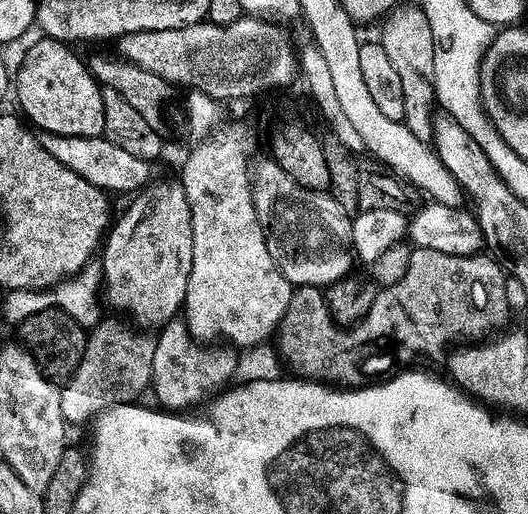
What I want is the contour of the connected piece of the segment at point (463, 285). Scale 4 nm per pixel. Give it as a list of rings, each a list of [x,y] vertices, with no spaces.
[[[413,249],[404,280],[400,284],[379,289],[376,304],[372,304],[372,312],[368,312],[362,322],[349,328],[343,328],[334,322],[321,289],[315,286],[297,287],[288,304],[286,315],[277,328],[276,349],[283,363],[299,374],[299,379],[317,380],[322,384],[346,388],[351,385],[350,378],[382,374],[385,370],[392,369],[394,362],[414,362],[417,358],[443,359],[453,342],[462,344],[467,340],[489,339],[507,329],[506,321],[512,317],[512,311],[508,304],[507,271],[501,261],[493,262],[486,257],[485,253],[448,256],[435,250]]]

